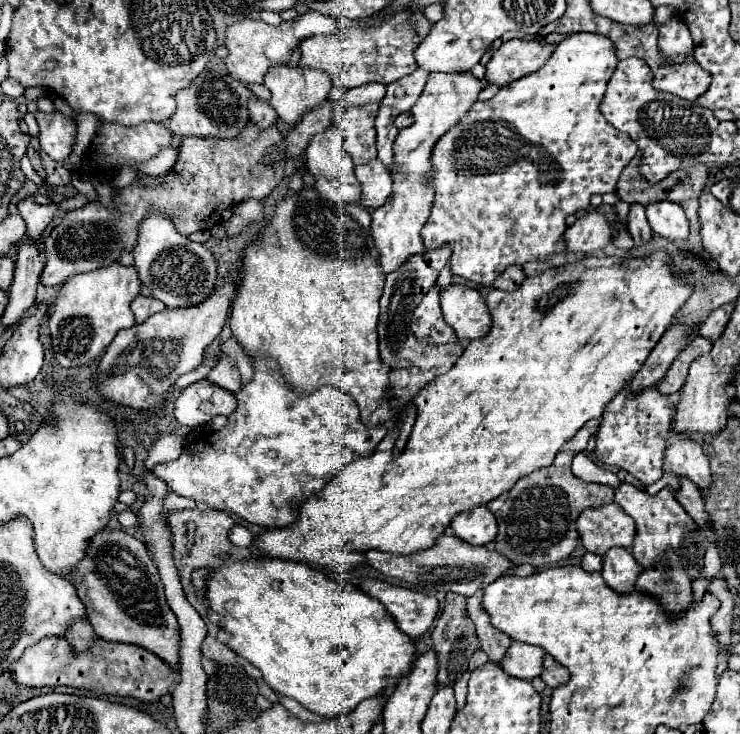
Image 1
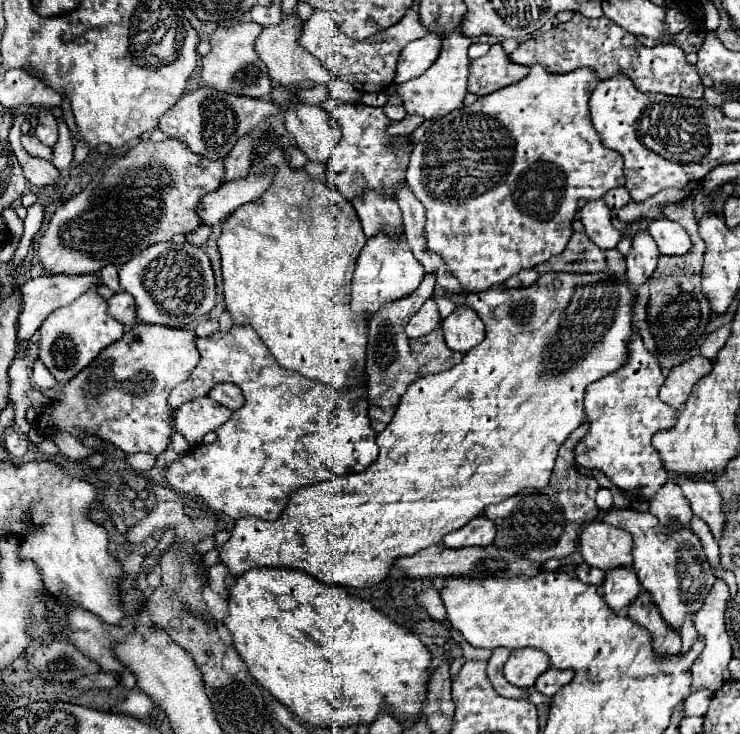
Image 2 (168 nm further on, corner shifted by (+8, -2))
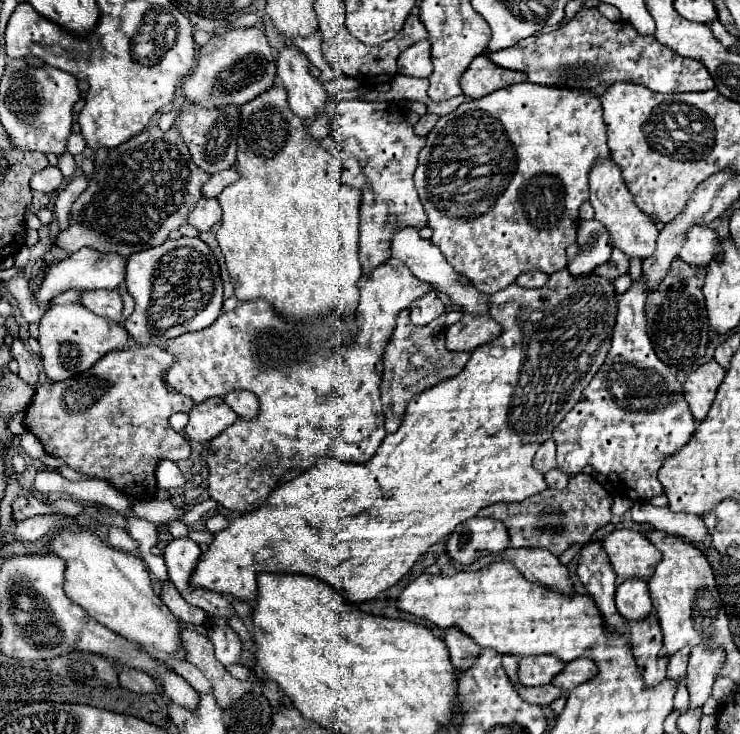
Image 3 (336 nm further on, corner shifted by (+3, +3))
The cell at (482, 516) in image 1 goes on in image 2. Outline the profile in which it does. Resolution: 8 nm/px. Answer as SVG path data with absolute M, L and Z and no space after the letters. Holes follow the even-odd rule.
M476 516L464 528L444 536L444 544L448 548L464 548L464 546L482 546L482 548L486 548L494 542L494 536L496 536L494 522L488 520L486 516Z

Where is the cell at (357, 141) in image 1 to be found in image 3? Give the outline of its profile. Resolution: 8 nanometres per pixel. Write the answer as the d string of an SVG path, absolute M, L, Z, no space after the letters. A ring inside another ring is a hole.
M341 101L337 105L337 117L331 123L331 135L339 145L339 157L343 161L343 181L361 191L361 237L359 259L363 275L369 275L377 263L387 261L389 255L389 231L385 227L385 215L397 215L401 225L413 225L421 229L427 225L427 215L413 185L413 173L417 169L417 155L425 147L425 139L413 133L413 127L405 121L405 115L395 103L367 103L367 101Z

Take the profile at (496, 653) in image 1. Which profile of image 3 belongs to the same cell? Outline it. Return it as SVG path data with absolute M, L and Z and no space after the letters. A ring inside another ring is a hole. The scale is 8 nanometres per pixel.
M513 683L517 695L521 695L525 701L535 703L535 705L549 705L553 699L557 699L559 695L563 695L561 689L549 685L541 685L541 687L525 687L521 683Z

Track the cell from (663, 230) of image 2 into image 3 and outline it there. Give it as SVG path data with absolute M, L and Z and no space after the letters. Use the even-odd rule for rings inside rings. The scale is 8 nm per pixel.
M695 225L687 231L679 257L689 265L709 265L709 261L719 253L715 247L715 239L717 233L713 229Z

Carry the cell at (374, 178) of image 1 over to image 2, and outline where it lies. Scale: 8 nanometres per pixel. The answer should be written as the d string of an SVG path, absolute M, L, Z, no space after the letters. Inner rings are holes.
M366 192L364 198L356 198L352 202L366 238L372 238L376 234L386 234L388 238L398 238L404 234L404 222L402 222L402 212L396 204L396 200L388 196L380 196L380 192L372 194Z

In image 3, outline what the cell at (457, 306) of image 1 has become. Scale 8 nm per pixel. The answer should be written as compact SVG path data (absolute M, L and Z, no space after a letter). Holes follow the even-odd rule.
M463 315L461 321L447 327L447 347L451 351L473 351L501 335L501 325L489 315Z

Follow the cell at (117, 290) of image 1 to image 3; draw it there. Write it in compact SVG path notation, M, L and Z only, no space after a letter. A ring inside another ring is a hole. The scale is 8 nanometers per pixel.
M79 301L67 305L53 305L45 311L39 323L39 343L43 353L43 369L51 381L65 381L73 375L87 371L105 353L129 345L129 333L123 325L93 315Z

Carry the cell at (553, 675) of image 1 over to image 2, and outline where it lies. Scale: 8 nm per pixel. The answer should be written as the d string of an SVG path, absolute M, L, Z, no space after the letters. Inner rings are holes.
M550 668L536 680L536 690L544 696L554 696L562 686L566 686L574 678L572 670L560 670L560 668Z

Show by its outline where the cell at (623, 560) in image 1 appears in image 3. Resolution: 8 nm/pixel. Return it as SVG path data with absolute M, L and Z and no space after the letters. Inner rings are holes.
M625 579L623 583L619 583L615 601L617 601L617 611L627 621L641 619L643 615L647 617L653 609L649 589L643 579Z

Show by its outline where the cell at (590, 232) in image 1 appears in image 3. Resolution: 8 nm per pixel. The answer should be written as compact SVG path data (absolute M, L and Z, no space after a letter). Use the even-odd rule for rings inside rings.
M599 161L589 173L589 187L591 187L589 201L595 209L595 219L607 227L609 237L613 239L615 247L621 249L629 257L647 259L649 255L653 255L655 239L657 239L659 231L657 231L655 223L649 221L649 215L639 211L637 205L633 203L633 197L621 175L621 169L613 161Z

